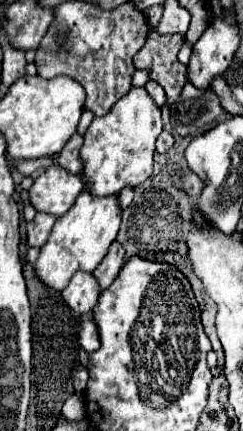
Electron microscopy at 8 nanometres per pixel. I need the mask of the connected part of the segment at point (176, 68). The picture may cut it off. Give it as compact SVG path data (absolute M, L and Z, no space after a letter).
M155 35L153 47L143 47L133 59L137 69L147 69L149 79L157 81L163 87L167 105L173 105L177 101L187 81L185 65L177 59L181 45L183 35Z

